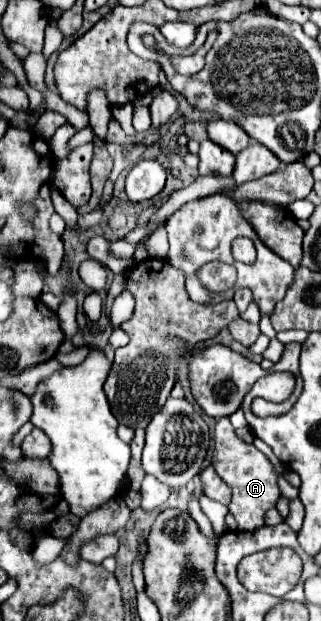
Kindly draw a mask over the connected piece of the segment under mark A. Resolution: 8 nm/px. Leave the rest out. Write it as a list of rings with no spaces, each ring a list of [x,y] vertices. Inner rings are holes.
[[[229,418],[217,420],[215,426],[215,452],[213,452],[213,468],[215,472],[223,478],[223,482],[231,488],[233,500],[229,504],[229,512],[237,520],[237,530],[247,532],[247,530],[257,530],[265,524],[265,514],[269,508],[273,508],[281,496],[279,484],[277,484],[277,470],[275,466],[253,446],[243,442]]]

